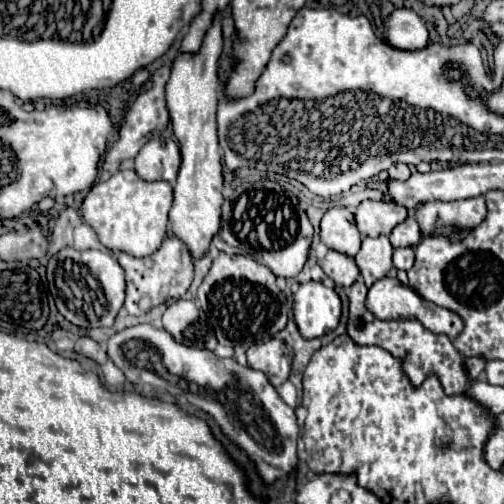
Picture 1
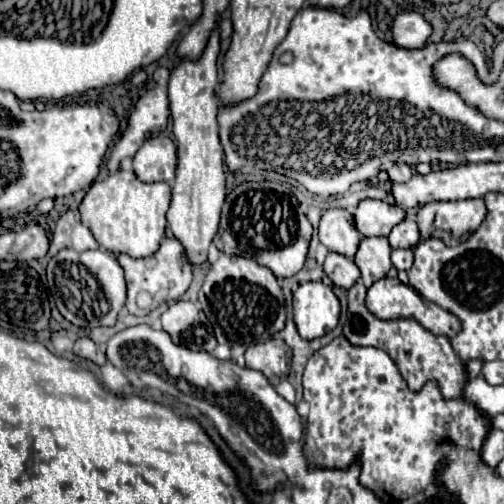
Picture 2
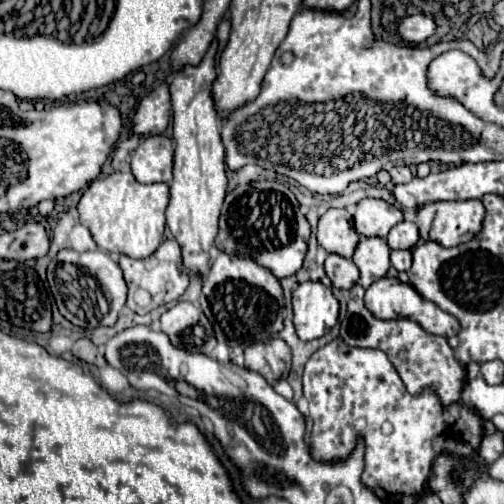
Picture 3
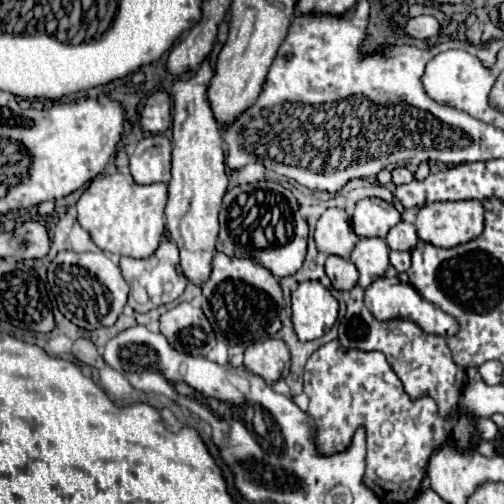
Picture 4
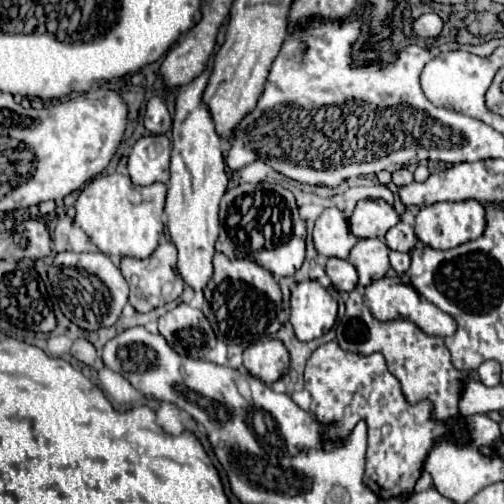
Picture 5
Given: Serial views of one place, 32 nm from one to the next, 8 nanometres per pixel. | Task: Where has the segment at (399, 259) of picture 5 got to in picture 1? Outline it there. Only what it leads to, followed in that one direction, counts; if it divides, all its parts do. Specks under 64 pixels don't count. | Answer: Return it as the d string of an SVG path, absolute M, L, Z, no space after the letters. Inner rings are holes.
M396 248L392 254L392 262L398 270L410 270L414 264L414 250L412 248Z

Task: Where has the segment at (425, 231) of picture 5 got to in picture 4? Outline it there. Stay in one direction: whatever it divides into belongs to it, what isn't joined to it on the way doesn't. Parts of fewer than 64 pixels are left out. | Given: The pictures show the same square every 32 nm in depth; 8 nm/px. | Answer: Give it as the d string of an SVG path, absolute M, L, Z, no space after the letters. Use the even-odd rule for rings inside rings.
M478 200L464 202L434 202L420 208L416 216L416 232L422 242L428 242L438 248L454 248L458 244L478 238L484 230L484 208Z

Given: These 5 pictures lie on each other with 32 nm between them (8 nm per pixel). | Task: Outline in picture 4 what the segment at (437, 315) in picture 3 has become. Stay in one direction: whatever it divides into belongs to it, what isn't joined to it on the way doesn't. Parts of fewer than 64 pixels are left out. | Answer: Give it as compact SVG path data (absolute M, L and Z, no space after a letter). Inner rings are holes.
M384 276L376 282L372 282L366 288L364 304L374 314L374 318L378 318L378 320L406 318L406 320L416 322L426 334L436 334L436 336L442 336L442 338L448 338L448 336L456 334L456 320L452 316L448 316L446 312L436 308L436 304L424 300L410 284L402 284L398 277L388 278Z

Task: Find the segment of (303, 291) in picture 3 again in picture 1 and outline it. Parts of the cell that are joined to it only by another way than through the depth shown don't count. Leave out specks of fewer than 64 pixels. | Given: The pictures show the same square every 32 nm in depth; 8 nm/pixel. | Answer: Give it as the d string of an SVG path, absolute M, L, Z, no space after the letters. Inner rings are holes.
M322 282L302 284L294 294L294 320L298 324L300 334L308 340L332 332L340 322L340 314L342 314L342 304L338 294L334 292L334 288L326 288Z

